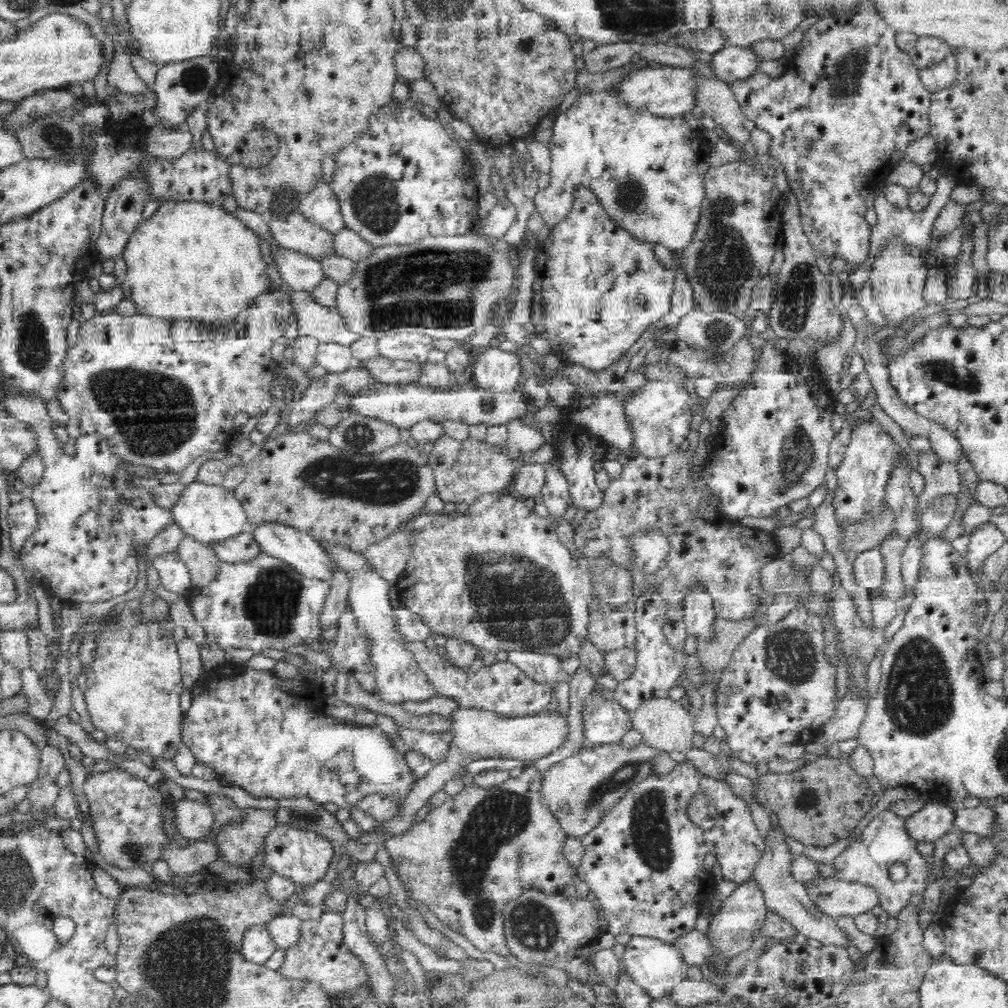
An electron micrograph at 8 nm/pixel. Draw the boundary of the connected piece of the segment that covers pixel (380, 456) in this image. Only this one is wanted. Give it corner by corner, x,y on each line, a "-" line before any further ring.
288,430
267,436
256,458
246,467
247,476
234,492
247,513
250,530
267,523
280,524
307,533
322,544
342,545
360,554
364,554
372,544
391,536
403,523
420,515
428,498
437,492
429,454
419,452
412,442
392,445
382,452
352,454
336,448
329,440
314,438
309,431

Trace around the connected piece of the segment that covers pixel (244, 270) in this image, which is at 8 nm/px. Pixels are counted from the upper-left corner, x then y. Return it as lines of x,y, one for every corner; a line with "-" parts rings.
168,201
162,203
155,213
149,218
143,220
136,226
134,234
130,235
130,240
126,244
126,250
123,252
124,262
126,262
126,276
120,280
120,285
124,287
126,297
124,300
132,300
136,302
138,312
150,316
159,316
160,318
173,319
194,319
200,322
213,323
215,325
231,326
240,312
246,310
255,304
260,296
265,296
270,292
270,276
268,276
268,264
266,256
262,250
262,242
258,238
258,233
252,230
240,217
234,213
225,210
220,204
212,204
196,201

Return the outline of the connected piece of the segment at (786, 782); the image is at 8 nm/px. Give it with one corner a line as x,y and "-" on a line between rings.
818,757
791,773
772,773
768,771
768,773
755,779
755,786
756,799
762,802
768,812
776,814
778,823
782,825
788,836
806,846
811,844
820,848
830,846
830,844
850,836
860,819
870,812
873,798
868,780
854,772
849,759
846,757

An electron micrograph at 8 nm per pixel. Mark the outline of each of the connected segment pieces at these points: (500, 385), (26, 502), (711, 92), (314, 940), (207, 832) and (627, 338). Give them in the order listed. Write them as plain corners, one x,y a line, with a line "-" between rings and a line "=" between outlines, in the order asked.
495,343
473,359
474,384
494,393
509,393
518,388
521,365
518,355
498,348
=
22,498
20,502
11,504
7,520
11,529
13,548
20,554
25,541
36,531
38,510
30,498
=
703,78
699,81
697,106
710,115
720,131
737,146
750,142
750,131
744,127
746,113
735,98
731,86
720,79
=
325,907
319,918
303,920
300,940
296,946
286,950
286,960
279,969
280,973
287,978
318,981
334,999
353,997
358,988
369,985
371,977
368,969
364,969
362,959
344,943
342,930
343,913
=
185,798
171,805
174,806
174,822
180,836
194,841
193,845
197,841
213,836
211,828
214,815
208,802
202,803
202,801
=
582,185
573,192
570,212
551,227
548,237
538,245
535,273
531,323
537,336
548,340
555,361
579,364
592,372
602,372
628,355
636,342
650,335
650,325
668,318
671,312
674,269
660,264
653,244
640,242
620,228
608,216
594,191

